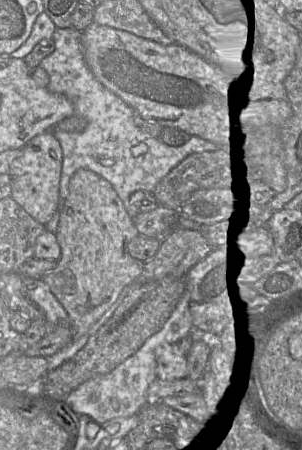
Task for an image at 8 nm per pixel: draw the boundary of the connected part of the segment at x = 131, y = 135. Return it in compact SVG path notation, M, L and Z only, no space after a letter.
M73 27L56 28L52 37L54 50L39 64L49 76L46 88L52 93L67 97L73 103L74 115L87 121L86 127L78 132L55 128L50 130L59 141L63 152L59 209L65 204L72 175L76 170L84 168L109 181L128 212L132 193L139 190L154 192L157 184L190 154L224 147L194 135L183 145L171 146L159 137L145 133L134 110L94 77L84 59L81 34L82 31Z

